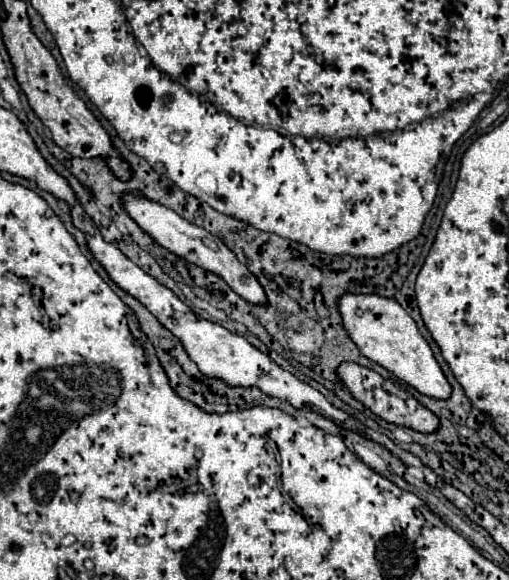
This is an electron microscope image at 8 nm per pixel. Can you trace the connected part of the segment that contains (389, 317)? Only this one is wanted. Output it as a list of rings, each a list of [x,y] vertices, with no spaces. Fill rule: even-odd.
[[[344,293],[338,299],[338,311],[342,315],[342,323],[346,325],[346,333],[350,333],[350,339],[358,345],[364,357],[388,369],[422,395],[434,399],[450,397],[452,387],[448,385],[438,361],[434,359],[430,345],[420,335],[414,319],[402,309],[402,305],[396,299],[380,295]]]

